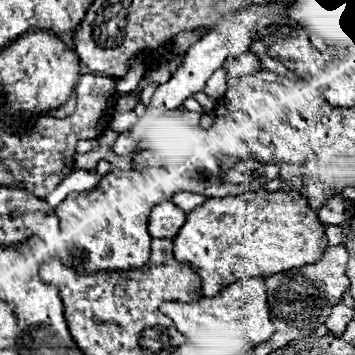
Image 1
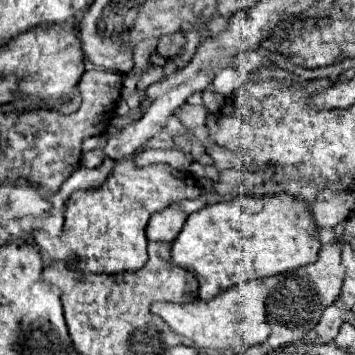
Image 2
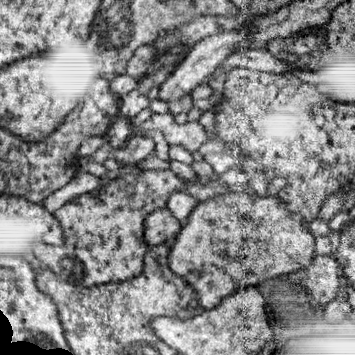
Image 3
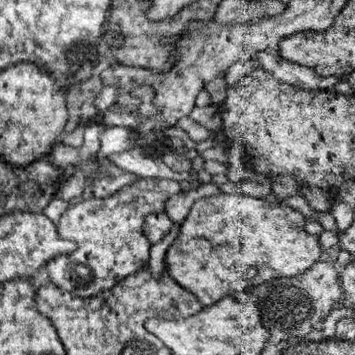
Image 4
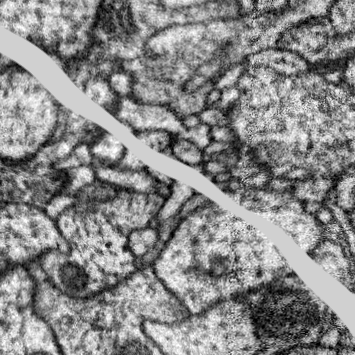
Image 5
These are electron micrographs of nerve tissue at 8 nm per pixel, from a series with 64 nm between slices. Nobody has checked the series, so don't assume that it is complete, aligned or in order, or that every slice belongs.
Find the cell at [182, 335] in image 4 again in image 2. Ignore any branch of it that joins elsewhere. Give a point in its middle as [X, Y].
[237, 318]

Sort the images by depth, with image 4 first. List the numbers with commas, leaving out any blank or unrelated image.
4, 5, 3, 1, 2

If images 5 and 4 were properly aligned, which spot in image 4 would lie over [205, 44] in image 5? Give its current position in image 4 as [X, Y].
[195, 41]

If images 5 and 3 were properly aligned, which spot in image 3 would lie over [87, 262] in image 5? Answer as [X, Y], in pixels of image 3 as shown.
[89, 255]

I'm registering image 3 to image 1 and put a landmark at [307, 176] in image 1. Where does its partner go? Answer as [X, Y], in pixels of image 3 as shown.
[300, 180]

